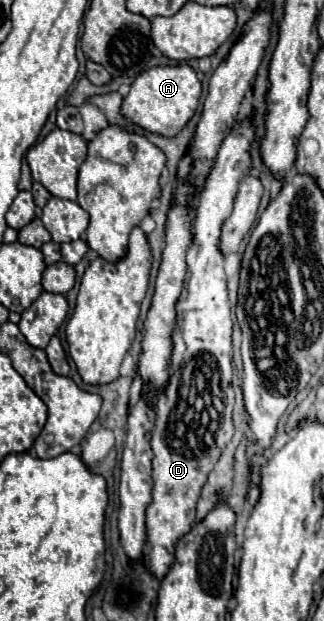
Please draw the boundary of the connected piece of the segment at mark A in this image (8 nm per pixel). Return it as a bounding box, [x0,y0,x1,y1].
[121,64,201,136]

